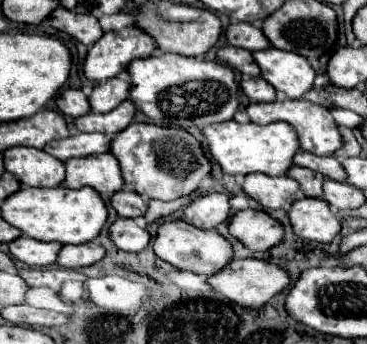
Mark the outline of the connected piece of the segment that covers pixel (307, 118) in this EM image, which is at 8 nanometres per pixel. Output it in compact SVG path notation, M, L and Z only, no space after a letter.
M283 99L283 101L271 101L271 103L249 103L249 107L245 111L247 111L251 123L257 123L257 125L269 125L273 121L289 123L299 137L301 149L309 151L313 155L333 155L343 145L341 133L331 117L331 111L317 103L299 101L299 99Z

